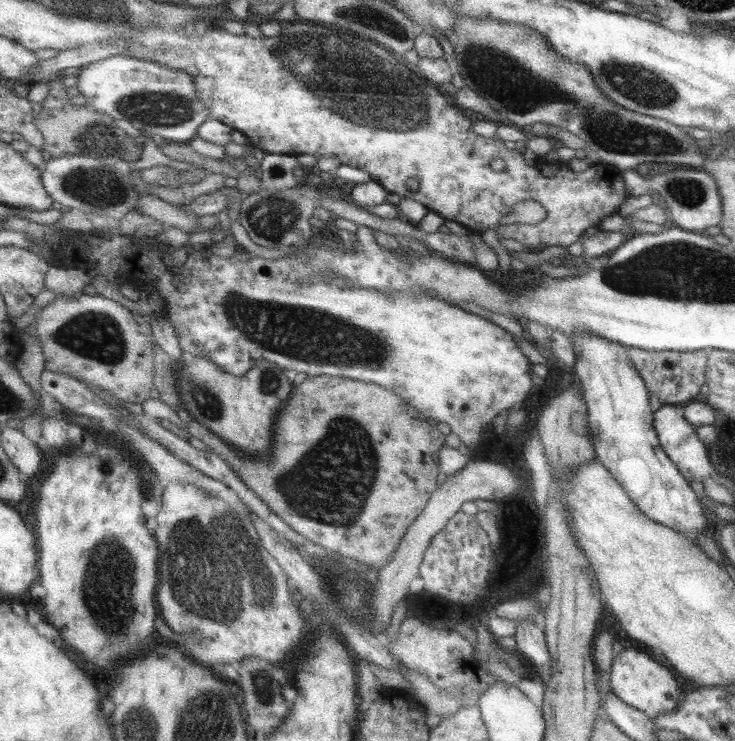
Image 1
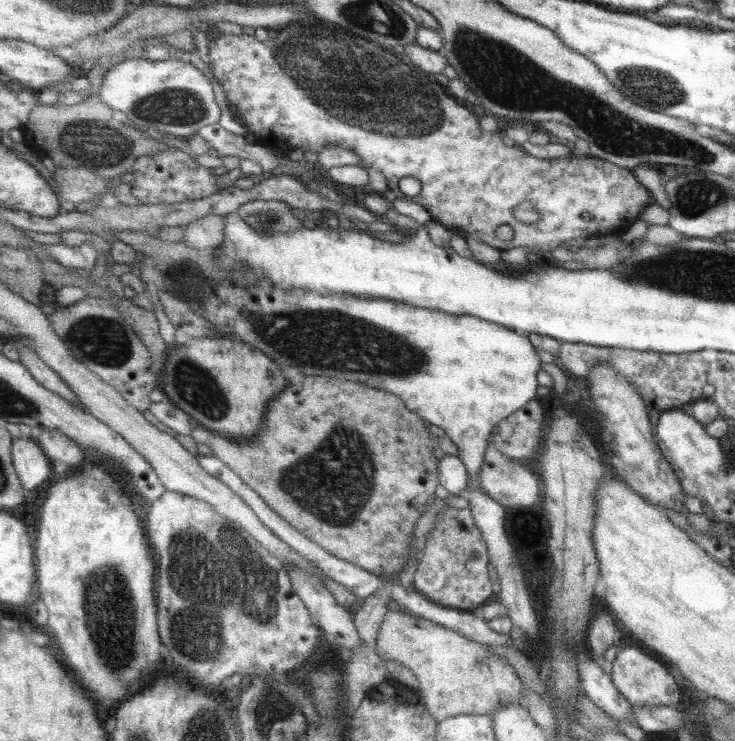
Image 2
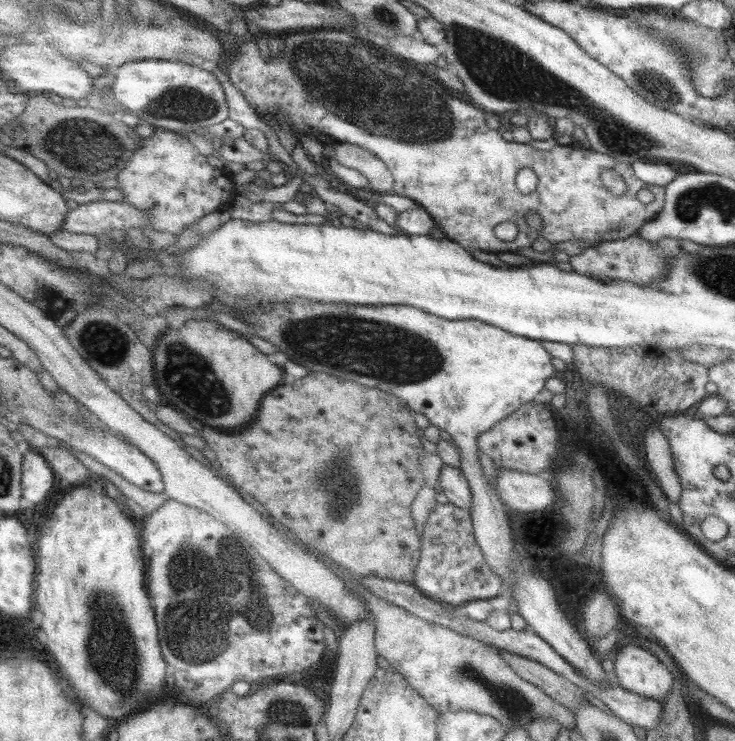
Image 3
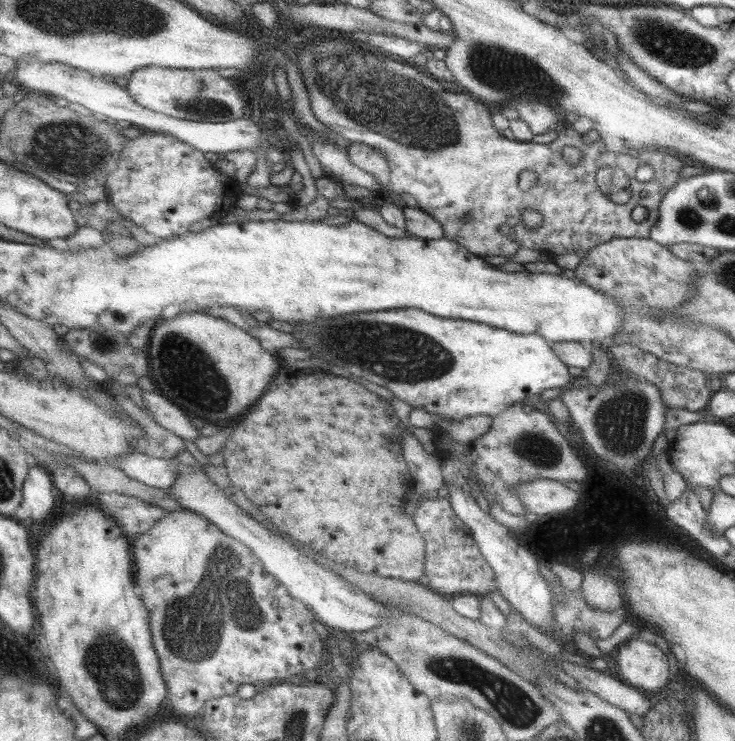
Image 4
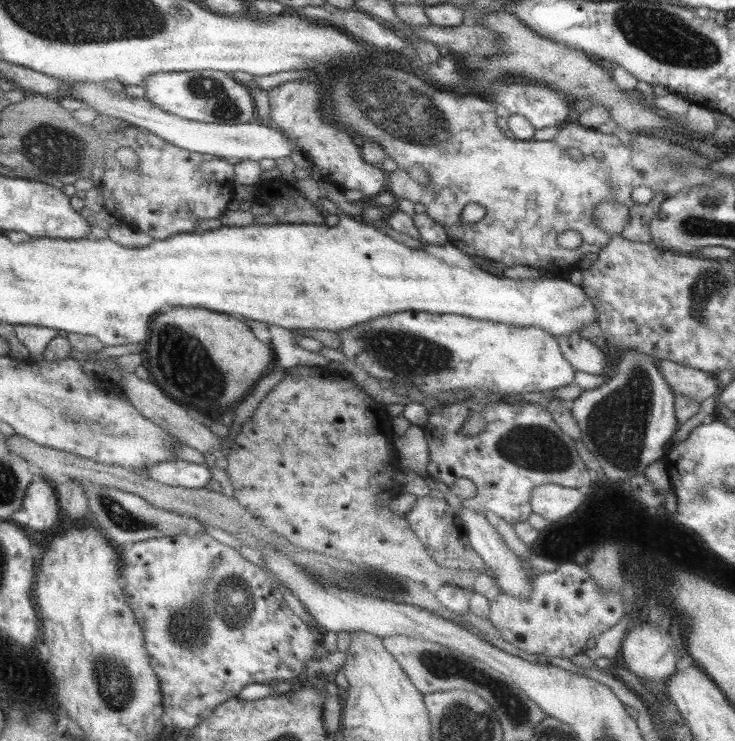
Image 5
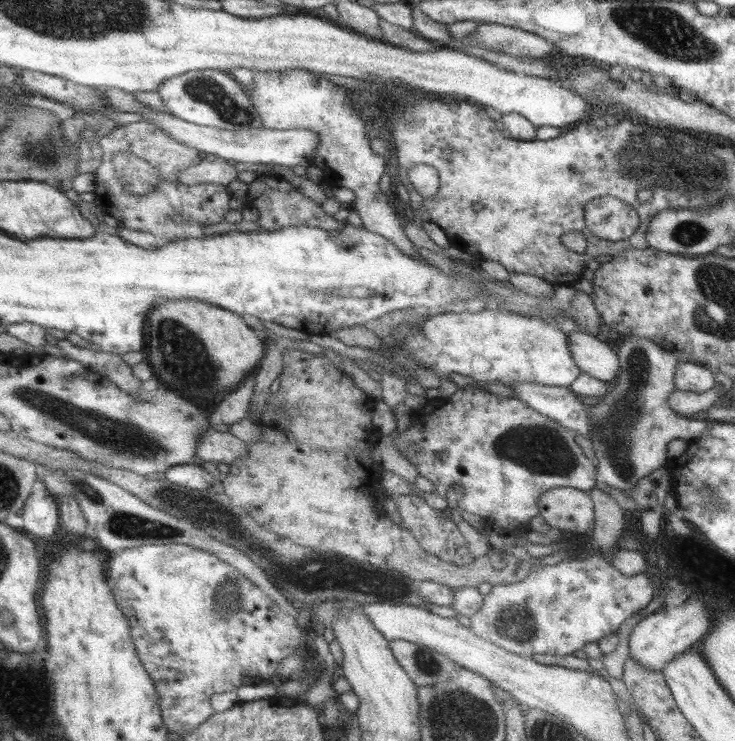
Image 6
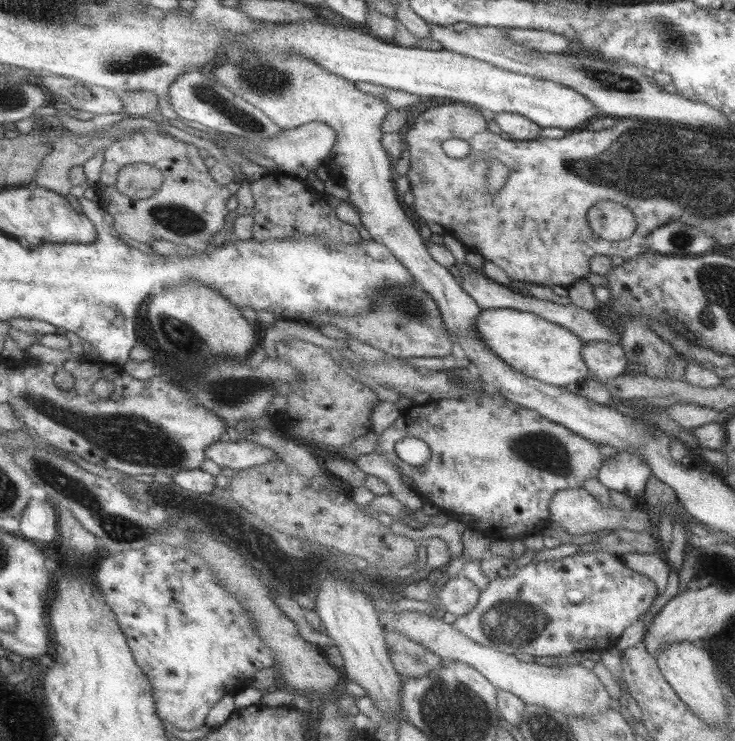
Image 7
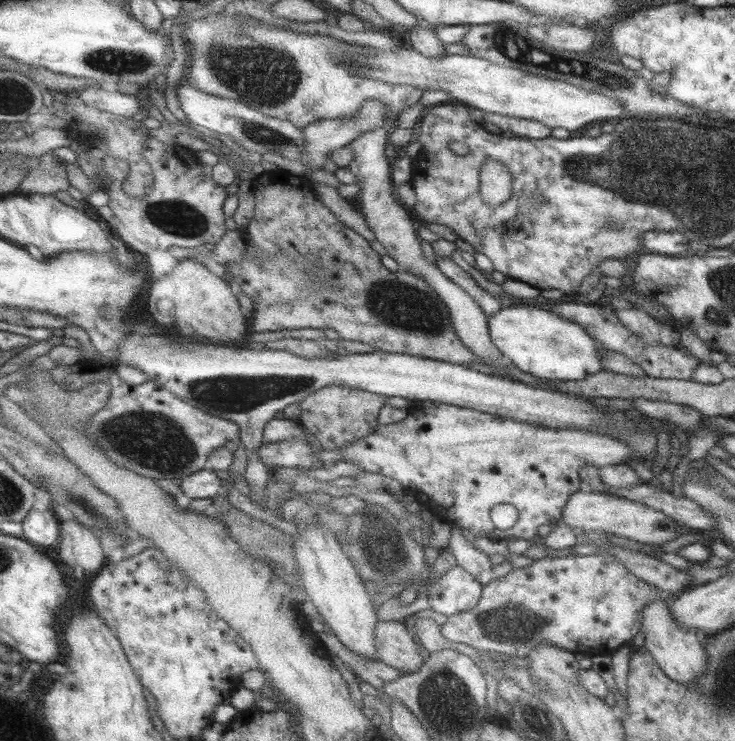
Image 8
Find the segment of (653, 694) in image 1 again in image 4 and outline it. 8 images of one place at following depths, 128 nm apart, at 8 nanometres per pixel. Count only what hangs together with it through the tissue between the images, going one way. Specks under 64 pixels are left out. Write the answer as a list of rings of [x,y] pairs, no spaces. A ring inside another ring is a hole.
[[[638,635],[618,644],[616,672],[621,680],[644,693],[665,686],[671,678],[665,653]]]

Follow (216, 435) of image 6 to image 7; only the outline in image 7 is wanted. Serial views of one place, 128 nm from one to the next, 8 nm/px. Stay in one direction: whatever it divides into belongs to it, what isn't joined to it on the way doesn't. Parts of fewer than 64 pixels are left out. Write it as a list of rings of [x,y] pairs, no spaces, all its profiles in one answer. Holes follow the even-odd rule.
[[[223,438],[209,445],[206,455],[219,467],[231,468],[234,471],[264,465],[273,459],[281,459],[276,450],[246,439],[233,441]]]

